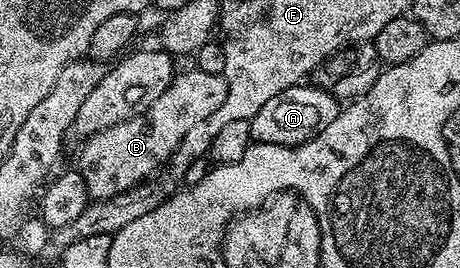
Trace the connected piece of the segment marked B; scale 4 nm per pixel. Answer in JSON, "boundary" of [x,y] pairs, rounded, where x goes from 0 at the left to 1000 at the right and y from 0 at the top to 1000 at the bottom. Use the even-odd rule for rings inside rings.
{"boundary":[[[413,257],[400,272],[383,276],[370,317],[324,392],[315,422],[293,429],[280,451],[263,451],[220,496],[196,507],[189,534],[172,563],[172,612],[167,634],[176,664],[185,675],[185,705],[200,746],[243,743],[257,728],[272,724],[274,713],[291,713],[296,698],[322,679],[361,612],[372,578],[385,556],[385,541],[428,466],[428,451],[446,451],[446,437],[463,437],[463,418],[480,407],[489,377],[493,343],[493,302],[483,280],[446,272],[430,257]]]}

